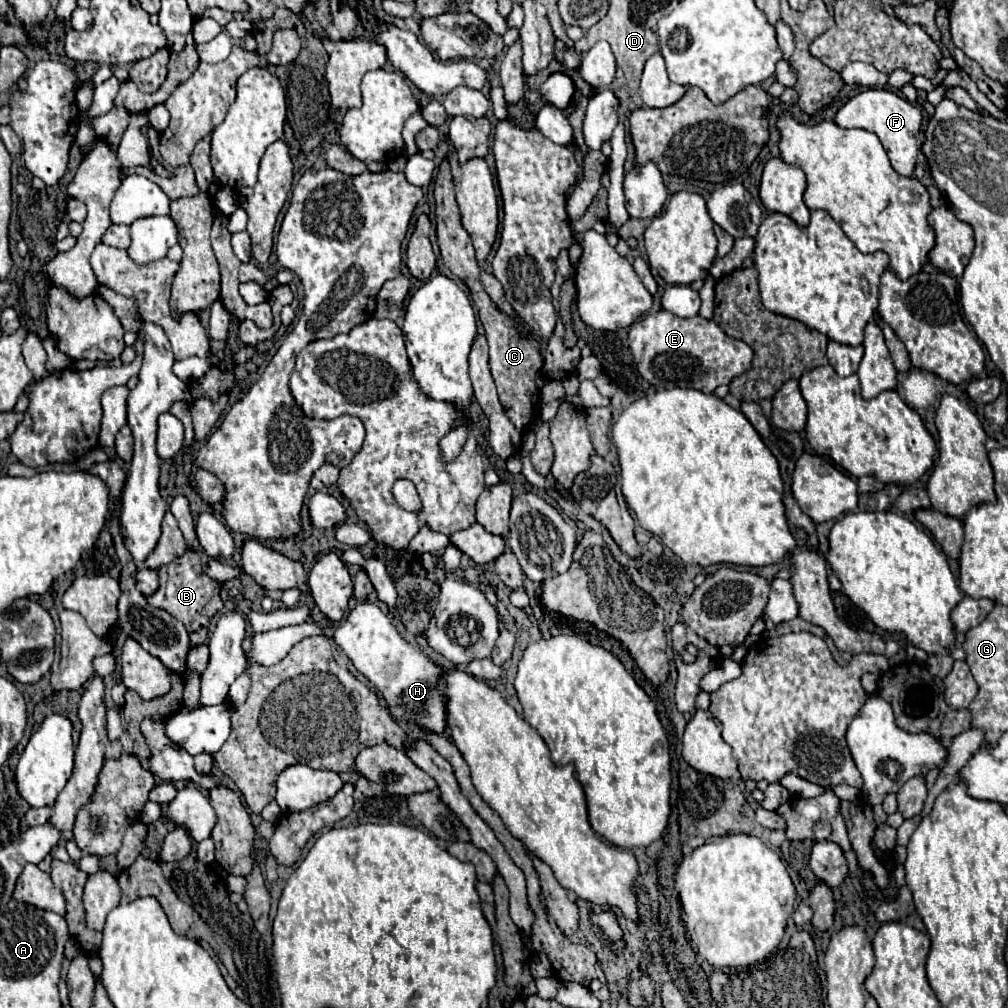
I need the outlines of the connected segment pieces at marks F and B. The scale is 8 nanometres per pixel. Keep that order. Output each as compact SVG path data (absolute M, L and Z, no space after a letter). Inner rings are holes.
M864 90L860 94L856 94L854 98L850 98L836 114L834 122L840 128L862 128L868 132L874 132L888 158L892 168L900 174L900 176L914 176L914 166L916 166L916 156L922 150L920 146L920 126L922 126L922 112L920 108L916 108L914 104L910 104L908 100L896 96L894 92L888 90Z
M184 552L182 556L174 558L172 562L160 566L158 576L160 576L160 588L152 596L148 596L148 602L156 608L166 610L176 620L180 620L190 634L192 646L200 646L206 640L210 618L218 610L222 610L220 584L216 580L210 580L202 572L202 558L198 552Z

